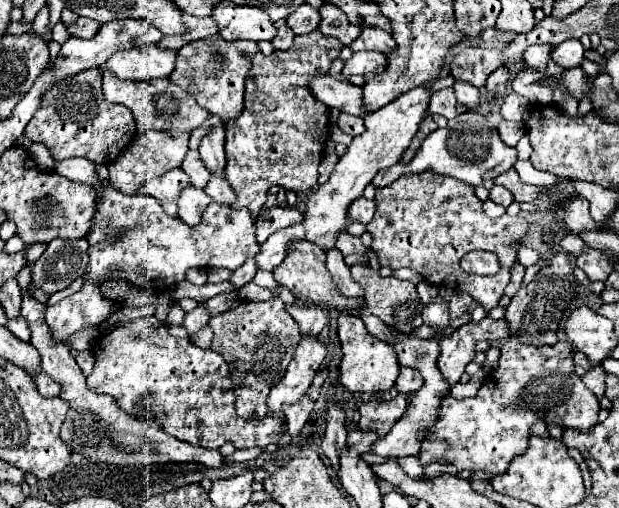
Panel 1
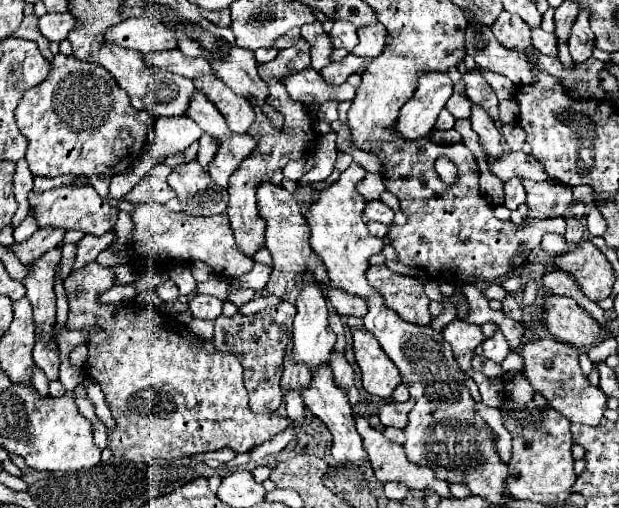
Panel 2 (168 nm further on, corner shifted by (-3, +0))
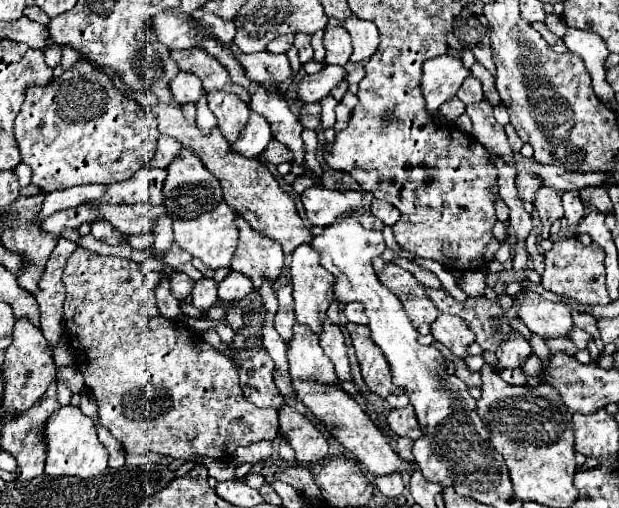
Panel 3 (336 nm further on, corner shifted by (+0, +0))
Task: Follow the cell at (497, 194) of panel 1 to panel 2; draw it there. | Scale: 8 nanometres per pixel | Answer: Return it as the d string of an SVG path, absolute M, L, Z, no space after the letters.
M511 178L505 182L505 206L509 210L515 210L519 204L525 202L525 188L519 178Z

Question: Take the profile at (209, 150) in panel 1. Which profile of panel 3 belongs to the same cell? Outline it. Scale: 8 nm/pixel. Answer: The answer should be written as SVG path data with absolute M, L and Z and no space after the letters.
M180 72L180 74L170 82L170 90L172 90L172 94L174 94L174 100L176 100L178 104L182 104L182 106L188 104L188 102L198 104L198 100L206 94L204 88L202 88L202 82L200 82L196 76L188 74L188 72Z

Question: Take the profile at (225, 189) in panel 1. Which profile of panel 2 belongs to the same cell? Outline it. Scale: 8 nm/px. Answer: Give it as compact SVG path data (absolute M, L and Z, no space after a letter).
M231 134L217 150L213 162L209 164L209 174L211 178L221 184L223 188L229 182L229 176L239 168L239 164L253 154L253 150L257 148L257 140L255 136L249 134Z

